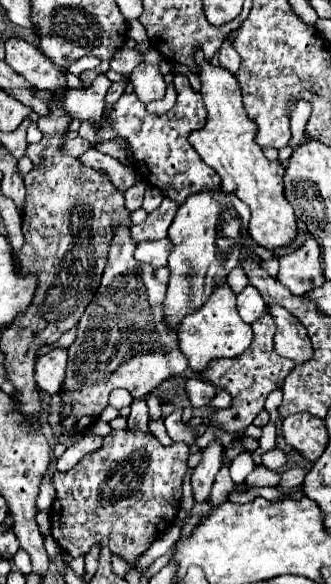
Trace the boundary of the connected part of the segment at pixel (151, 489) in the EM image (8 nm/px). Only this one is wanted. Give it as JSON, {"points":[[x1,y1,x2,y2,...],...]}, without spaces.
{"points":[[134,400,130,404,132,412,128,416,128,430,112,432,104,438,100,450,86,454,72,470,56,472,56,500,52,504,52,536,72,558,86,556,90,546,108,546,112,554,120,556,132,568,138,558,150,548,150,544,162,536,176,520,182,498,182,480,186,474,188,450,186,444,162,446,148,430,148,406,146,400]]}

